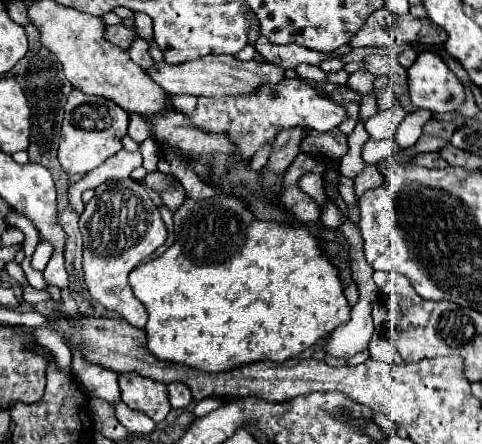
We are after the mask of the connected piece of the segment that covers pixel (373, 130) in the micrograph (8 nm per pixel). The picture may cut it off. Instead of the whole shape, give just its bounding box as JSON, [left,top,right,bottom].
[365,99,409,140]

